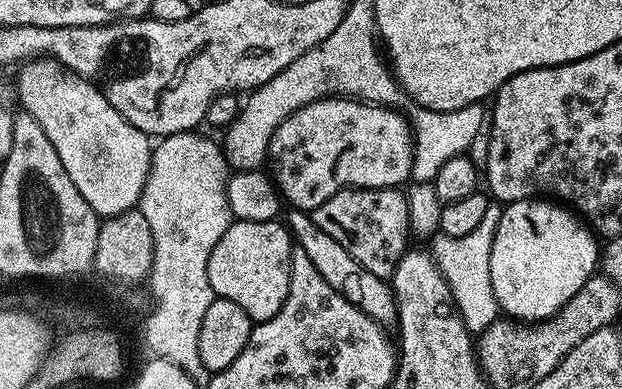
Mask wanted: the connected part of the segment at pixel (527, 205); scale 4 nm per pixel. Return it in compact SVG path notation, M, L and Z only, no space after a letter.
M536 197L506 204L493 237L493 253L489 253L489 277L493 277L500 312L516 321L538 321L555 315L596 274L601 263L598 241L596 232L574 210L558 202Z

